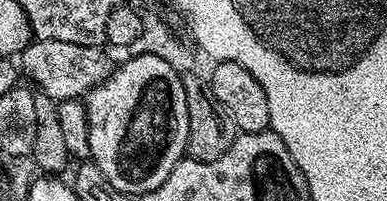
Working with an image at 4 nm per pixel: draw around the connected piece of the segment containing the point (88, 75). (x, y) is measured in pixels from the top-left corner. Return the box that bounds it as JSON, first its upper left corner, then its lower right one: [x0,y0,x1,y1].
[19,39,114,102]

